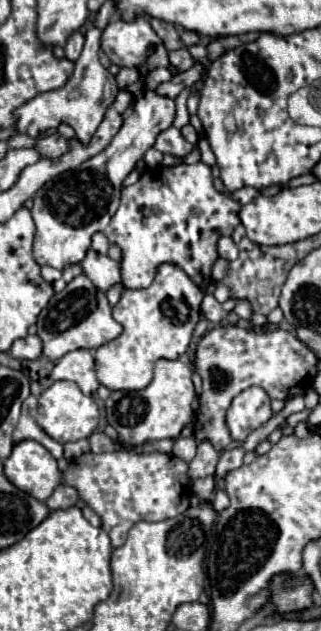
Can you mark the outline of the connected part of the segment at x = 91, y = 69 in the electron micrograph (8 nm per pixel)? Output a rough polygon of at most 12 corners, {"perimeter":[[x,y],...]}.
{"perimeter":[[100,29],[64,87],[16,109],[16,129],[30,137],[66,123],[92,141],[118,95],[98,61]]}

